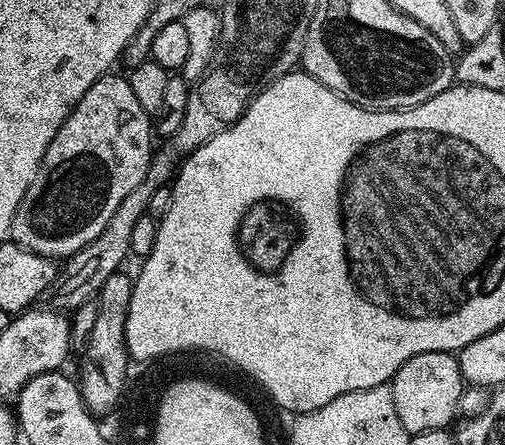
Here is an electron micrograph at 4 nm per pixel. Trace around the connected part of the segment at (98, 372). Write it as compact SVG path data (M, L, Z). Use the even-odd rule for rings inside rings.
M119 270L113 272L104 280L101 288L96 292L97 316L95 325L92 328L90 339L85 345L86 358L82 362L82 380L80 387L82 394L92 392L94 394L94 405L90 411L95 415L102 413L102 408L110 406L112 400L116 398L116 392L120 388L120 376L124 370L124 352L122 352L122 327L124 325L122 313L128 309L128 285L126 280L127 271Z

